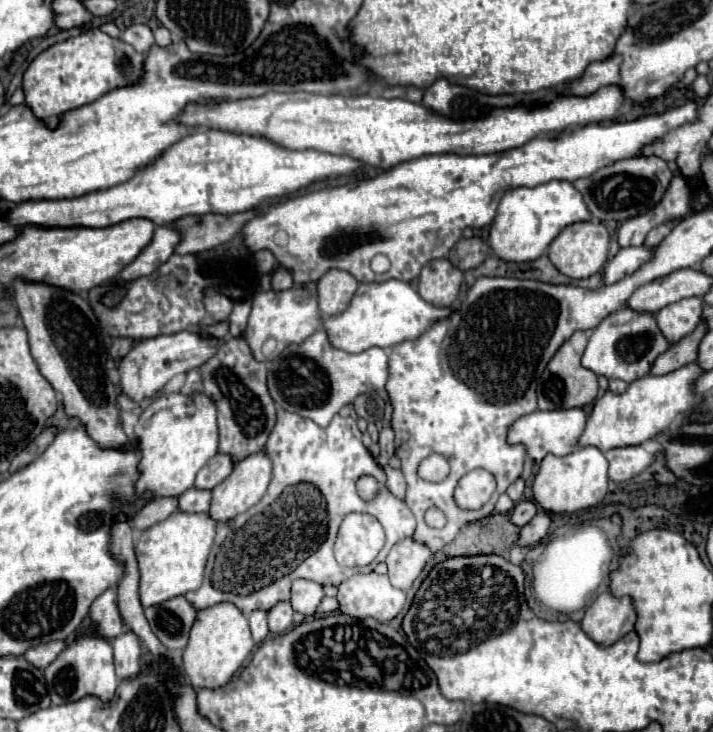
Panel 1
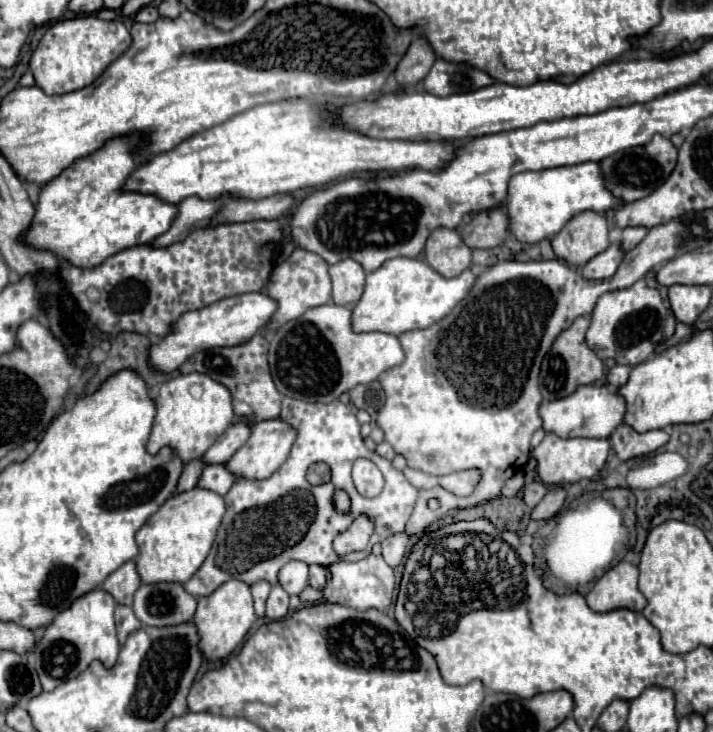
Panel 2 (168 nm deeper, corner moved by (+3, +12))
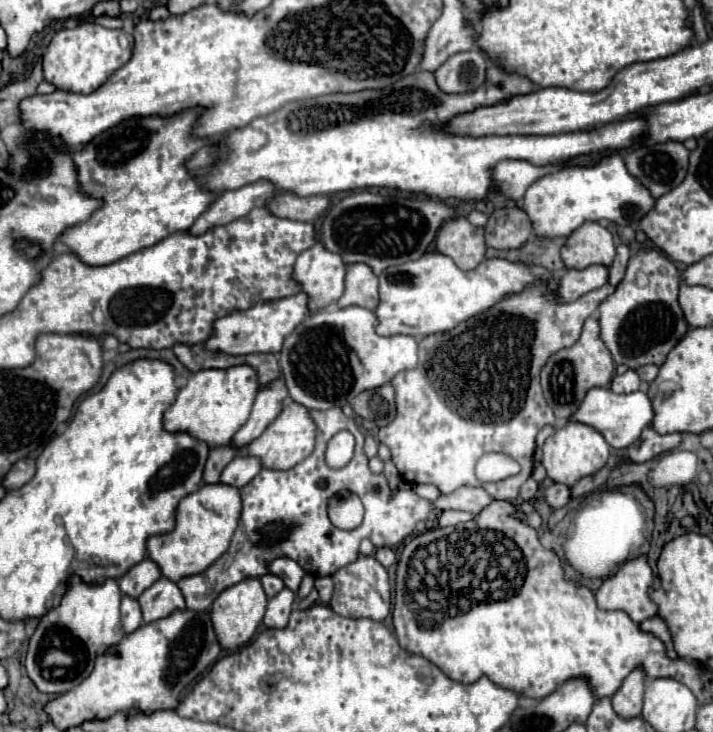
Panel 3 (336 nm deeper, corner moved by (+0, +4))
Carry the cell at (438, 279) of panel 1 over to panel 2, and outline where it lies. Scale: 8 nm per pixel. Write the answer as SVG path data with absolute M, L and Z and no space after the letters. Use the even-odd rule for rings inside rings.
M438 228L426 242L426 262L444 278L454 278L470 266L472 250L460 240L456 230Z

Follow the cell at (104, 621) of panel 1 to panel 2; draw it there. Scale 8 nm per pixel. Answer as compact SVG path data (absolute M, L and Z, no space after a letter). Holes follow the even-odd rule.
M130 560L104 580L102 590L108 592L116 600L116 604L132 606L132 594L136 592L138 586L140 586L140 578L136 572L136 564L134 560Z

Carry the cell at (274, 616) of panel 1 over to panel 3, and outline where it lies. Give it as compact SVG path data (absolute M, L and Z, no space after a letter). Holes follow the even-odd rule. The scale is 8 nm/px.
M283 588L279 594L275 594L269 600L263 624L267 628L285 628L289 614L293 610L293 604L295 604L295 594L289 588Z

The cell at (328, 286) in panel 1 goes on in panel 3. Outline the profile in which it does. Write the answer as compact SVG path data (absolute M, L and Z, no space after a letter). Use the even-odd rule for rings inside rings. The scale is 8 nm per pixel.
M351 264L347 268L347 280L345 280L345 292L337 300L339 308L347 306L361 306L367 310L375 310L379 304L379 292L377 292L377 276L373 274L369 264Z

